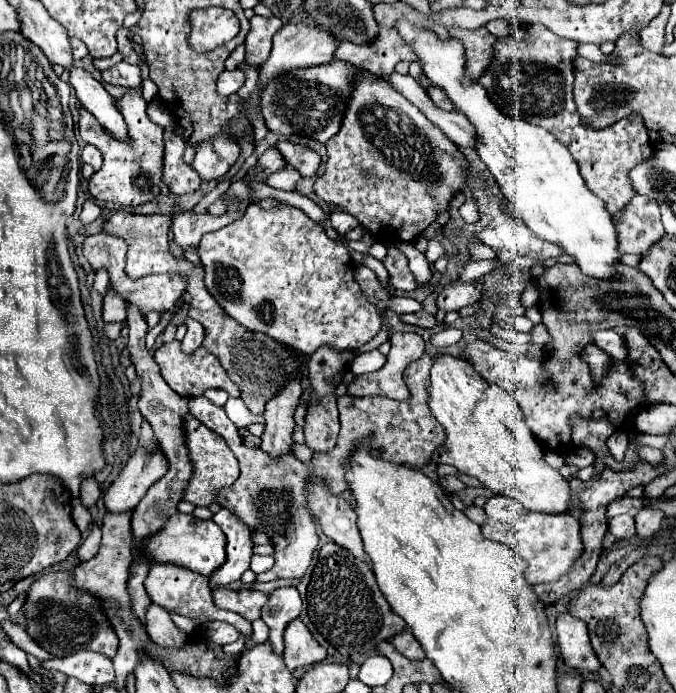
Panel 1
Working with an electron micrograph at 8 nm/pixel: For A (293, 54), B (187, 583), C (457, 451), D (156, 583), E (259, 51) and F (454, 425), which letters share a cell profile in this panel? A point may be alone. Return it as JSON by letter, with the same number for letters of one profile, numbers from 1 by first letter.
{"A":1,"B":2,"C":3,"D":2,"E":4,"F":3}

